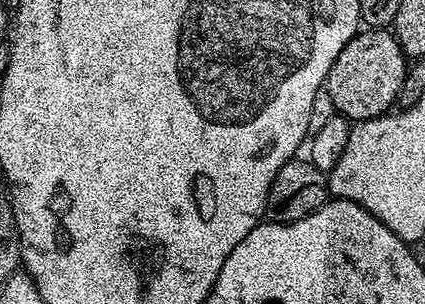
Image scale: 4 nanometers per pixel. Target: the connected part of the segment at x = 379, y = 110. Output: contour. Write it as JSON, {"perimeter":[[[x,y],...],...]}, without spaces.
{"perimeter":[[[364,28],[338,52],[338,60],[328,73],[326,89],[334,100],[336,112],[353,123],[379,118],[393,109],[399,99],[406,69],[406,55],[395,33],[388,28]]]}

